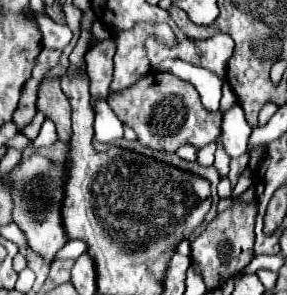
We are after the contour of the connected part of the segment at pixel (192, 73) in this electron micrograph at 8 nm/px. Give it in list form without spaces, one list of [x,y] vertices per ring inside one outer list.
[[[163,60],[157,64],[157,70],[165,70],[177,78],[189,80],[197,88],[203,106],[212,112],[219,110],[223,80],[219,80],[213,72],[183,60]]]

